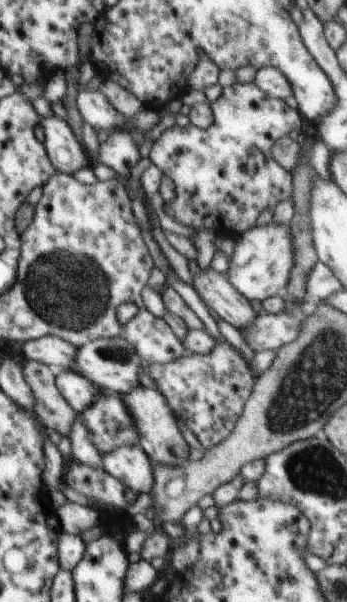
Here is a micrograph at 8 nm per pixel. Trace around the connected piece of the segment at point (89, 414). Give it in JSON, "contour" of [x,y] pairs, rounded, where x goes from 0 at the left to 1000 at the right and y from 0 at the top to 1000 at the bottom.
{"contour":[[[285,648],[282,659],[225,688],[256,716],[268,741],[288,756],[343,743],[398,741],[398,711],[352,658]]]}

